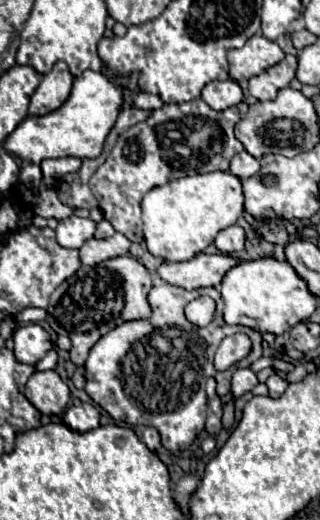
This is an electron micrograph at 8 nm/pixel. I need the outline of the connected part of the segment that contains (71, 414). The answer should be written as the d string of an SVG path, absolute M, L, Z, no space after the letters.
M86 402L80 406L70 406L64 416L64 424L68 424L72 430L78 430L78 432L88 432L88 430L100 426L98 420L100 420L98 410Z

